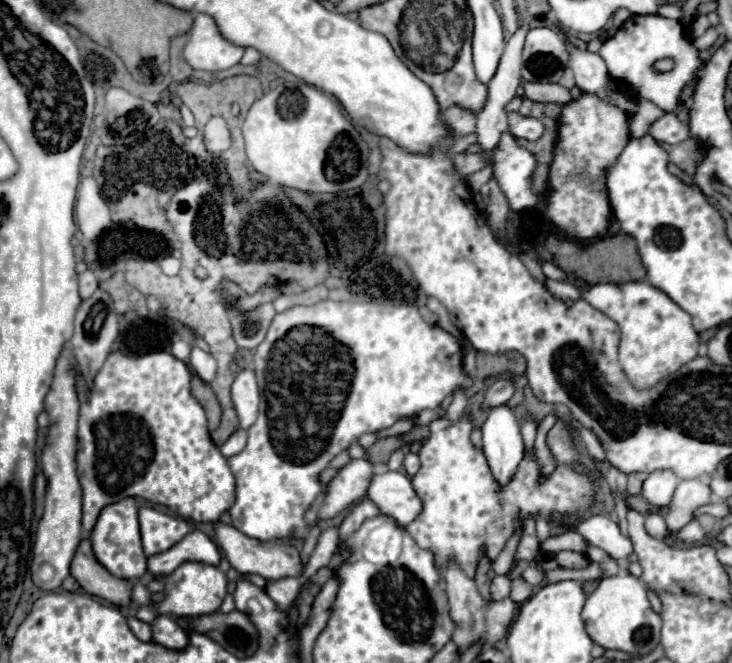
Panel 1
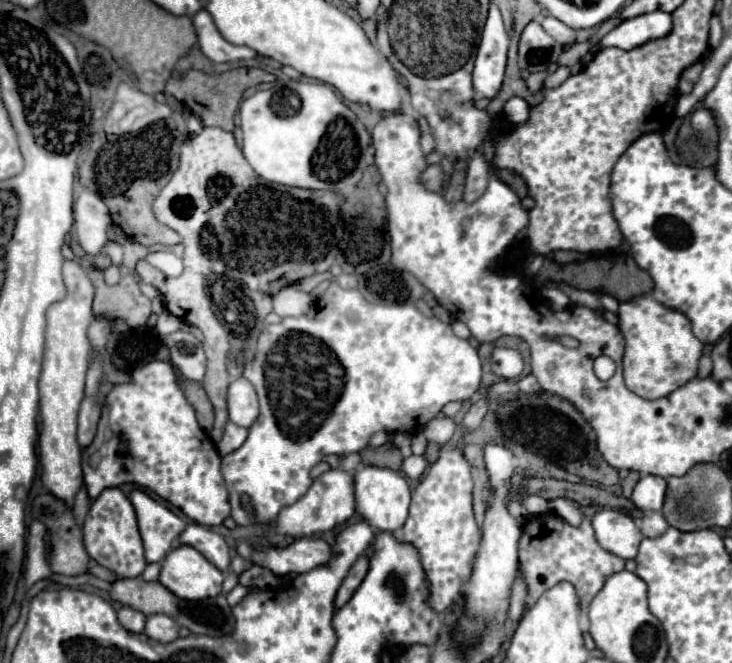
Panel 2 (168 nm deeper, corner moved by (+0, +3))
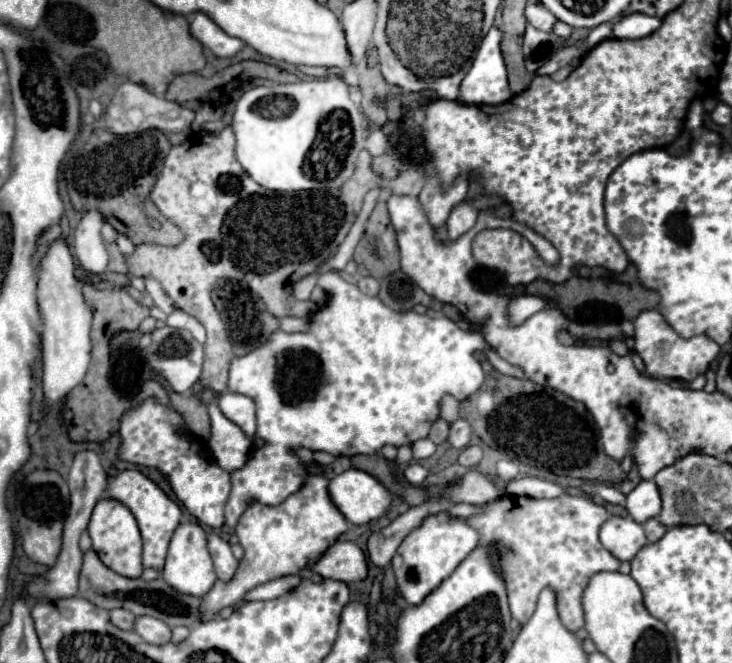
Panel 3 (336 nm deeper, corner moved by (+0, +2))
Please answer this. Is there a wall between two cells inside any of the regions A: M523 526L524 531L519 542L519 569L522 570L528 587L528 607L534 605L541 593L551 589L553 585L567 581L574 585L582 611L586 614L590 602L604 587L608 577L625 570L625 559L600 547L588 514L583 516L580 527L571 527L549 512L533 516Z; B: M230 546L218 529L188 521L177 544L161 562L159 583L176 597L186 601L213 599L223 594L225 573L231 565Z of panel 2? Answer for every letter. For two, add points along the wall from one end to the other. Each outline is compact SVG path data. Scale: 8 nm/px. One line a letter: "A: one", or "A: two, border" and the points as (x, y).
A: one
B: two, border (176, 545), (187, 544), (191, 546), (225, 572)

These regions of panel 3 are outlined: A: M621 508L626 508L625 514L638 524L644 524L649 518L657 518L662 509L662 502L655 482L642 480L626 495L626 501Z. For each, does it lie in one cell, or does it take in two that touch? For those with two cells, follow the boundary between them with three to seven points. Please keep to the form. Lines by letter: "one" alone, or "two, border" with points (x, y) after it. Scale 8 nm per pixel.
A: one

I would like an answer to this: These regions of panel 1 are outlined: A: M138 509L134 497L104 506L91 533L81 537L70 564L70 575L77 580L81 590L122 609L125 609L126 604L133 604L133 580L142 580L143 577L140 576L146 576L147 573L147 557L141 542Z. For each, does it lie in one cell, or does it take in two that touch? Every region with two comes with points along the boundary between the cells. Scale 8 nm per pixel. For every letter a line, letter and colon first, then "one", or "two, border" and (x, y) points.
A: two, border (88, 535), (93, 555), (113, 575), (132, 580)

